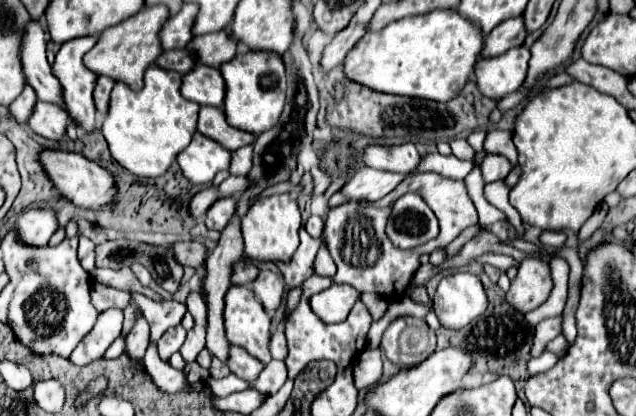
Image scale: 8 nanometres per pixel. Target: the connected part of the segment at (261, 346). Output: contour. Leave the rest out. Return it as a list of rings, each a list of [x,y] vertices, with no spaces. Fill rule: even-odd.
[[[230,286],[226,294],[224,322],[230,344],[244,348],[264,364],[272,360],[268,352],[270,318],[248,286]]]

